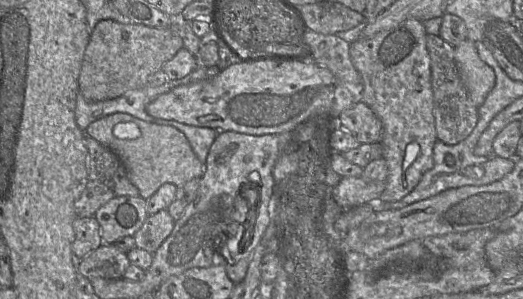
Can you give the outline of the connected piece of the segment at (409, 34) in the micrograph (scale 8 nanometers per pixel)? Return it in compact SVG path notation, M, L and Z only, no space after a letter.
M407 19L372 38L360 37L350 44L351 62L362 79L360 100L373 110L383 127L382 155L388 166L386 189L379 198L383 202L401 200L417 186L423 174L434 165L433 148L438 138L433 114L433 90L426 34L423 22Z

